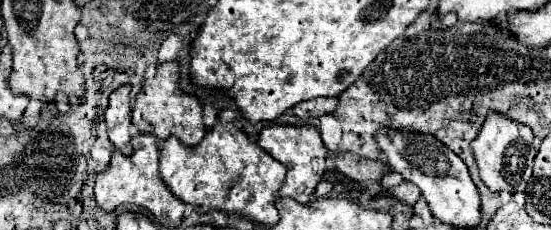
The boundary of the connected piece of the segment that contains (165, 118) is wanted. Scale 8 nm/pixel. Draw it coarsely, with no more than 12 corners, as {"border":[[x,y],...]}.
{"border":[[179,64],[145,80],[131,114],[141,134],[197,146],[199,100],[179,90]]}

